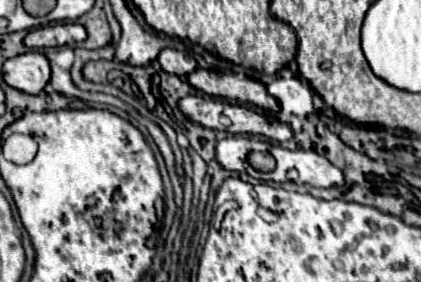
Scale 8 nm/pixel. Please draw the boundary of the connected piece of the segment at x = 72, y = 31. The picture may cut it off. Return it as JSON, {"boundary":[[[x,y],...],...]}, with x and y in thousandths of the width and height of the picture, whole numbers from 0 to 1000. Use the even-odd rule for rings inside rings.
{"boundary":[[[140,82],[69,110],[59,131],[59,160],[69,174],[97,174],[121,160],[178,160],[207,131],[197,89],[188,82]]]}

